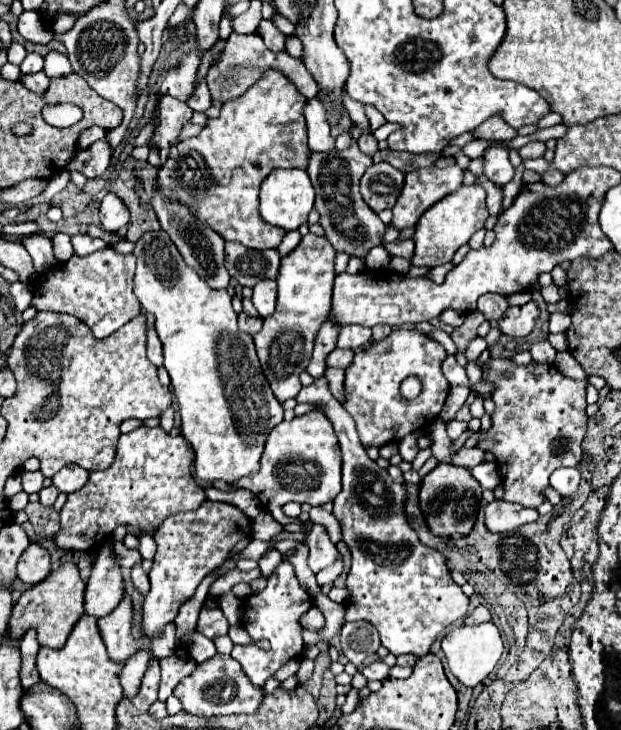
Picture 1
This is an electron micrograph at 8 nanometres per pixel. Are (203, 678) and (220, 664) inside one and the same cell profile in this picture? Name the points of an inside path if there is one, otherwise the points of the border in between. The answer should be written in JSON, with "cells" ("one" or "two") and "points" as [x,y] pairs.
{"cells":"one","points":[[211,671]]}

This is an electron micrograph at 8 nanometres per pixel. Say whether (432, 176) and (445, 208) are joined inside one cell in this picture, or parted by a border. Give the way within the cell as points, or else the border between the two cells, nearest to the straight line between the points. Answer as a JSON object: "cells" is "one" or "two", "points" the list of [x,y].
{"cells":"two","points":[[415,228],[421,216],[430,207],[433,207],[434,203],[457,191],[458,187],[463,184]]}

